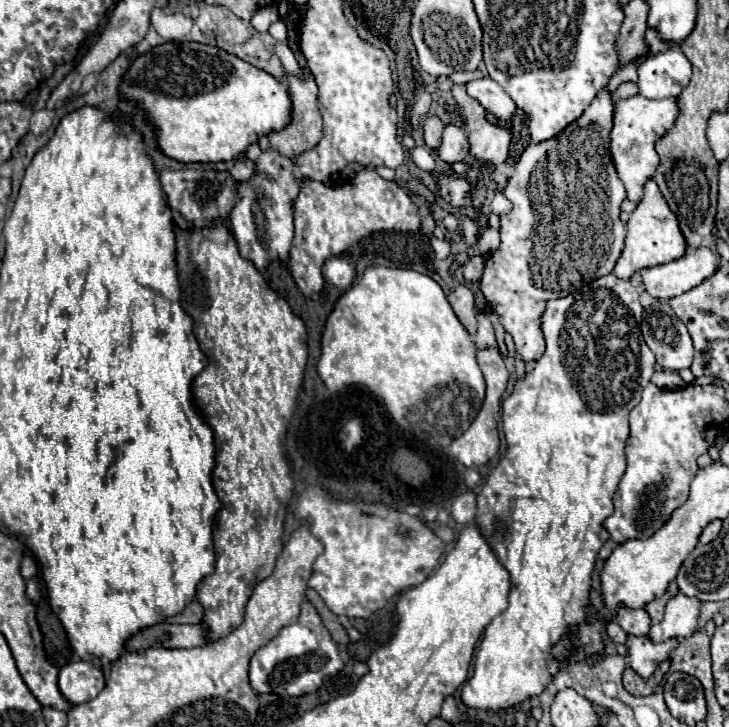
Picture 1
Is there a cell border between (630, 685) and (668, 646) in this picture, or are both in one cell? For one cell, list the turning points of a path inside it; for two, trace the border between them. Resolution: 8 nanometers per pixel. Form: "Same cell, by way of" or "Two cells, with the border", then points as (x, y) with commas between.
Two cells, with the border (630, 667), (641, 678), (646, 679), (650, 678), (657, 669)

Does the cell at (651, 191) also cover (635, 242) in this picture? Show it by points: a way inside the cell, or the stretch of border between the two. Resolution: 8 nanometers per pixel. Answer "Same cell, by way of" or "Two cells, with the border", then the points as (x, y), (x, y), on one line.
Same cell, by way of (646, 217)

